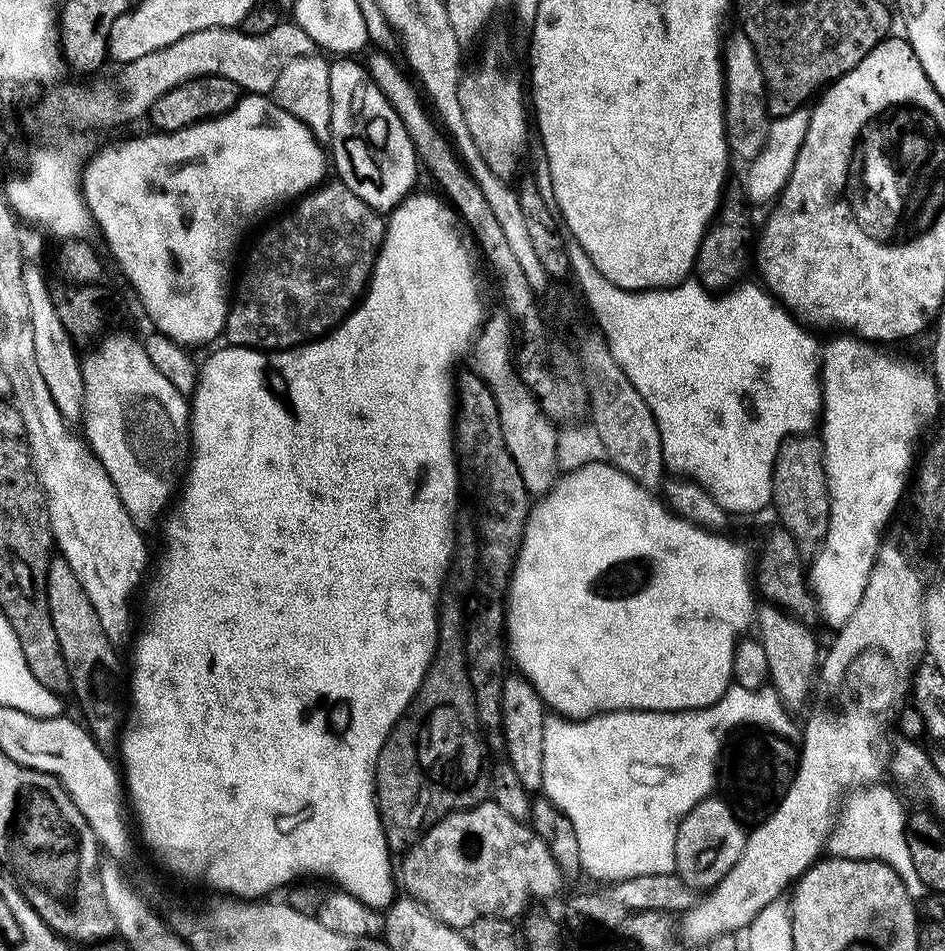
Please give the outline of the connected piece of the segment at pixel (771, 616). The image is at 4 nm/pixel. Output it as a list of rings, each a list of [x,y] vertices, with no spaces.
[[[761,605],[756,612],[756,627],[762,650],[766,650],[768,678],[771,687],[785,705],[800,704],[808,696],[808,679],[814,676],[818,668],[816,640],[807,623],[784,612],[777,605]]]

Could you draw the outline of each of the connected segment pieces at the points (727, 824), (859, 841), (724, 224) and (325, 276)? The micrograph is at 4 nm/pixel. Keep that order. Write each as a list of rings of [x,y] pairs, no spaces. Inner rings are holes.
[[[712,794],[707,799],[700,800],[680,820],[678,834],[674,842],[675,875],[688,884],[689,889],[715,888],[720,879],[732,869],[734,862],[742,858],[742,850],[748,837],[745,825],[732,810],[727,799],[719,800],[718,795]]]
[[[873,782],[849,791],[839,805],[838,815],[835,817],[831,832],[828,833],[826,848],[833,856],[884,861],[894,869],[898,878],[902,878],[909,894],[914,898],[920,898],[925,895],[926,889],[922,878],[918,878],[914,870],[914,862],[910,862],[906,811],[904,812],[899,798],[895,796],[897,793],[889,788],[884,782]]]
[[[729,183],[721,195],[720,207],[717,208],[716,215],[713,216],[696,251],[695,279],[713,294],[723,293],[741,283],[745,279],[744,271],[750,268],[750,257],[754,252],[751,210],[753,211],[746,199],[745,185]]]
[[[324,182],[311,192],[305,192],[303,196],[295,201],[296,208],[289,207],[284,217],[277,224],[272,224],[264,233],[260,240],[264,243],[264,257],[261,258],[258,253],[252,252],[248,256],[248,265],[244,268],[244,273],[240,276],[240,285],[235,285],[234,295],[231,297],[228,306],[228,322],[226,325],[226,340],[229,345],[238,348],[259,348],[261,350],[283,350],[285,348],[294,348],[301,344],[307,344],[308,341],[317,339],[329,332],[352,311],[354,305],[359,301],[369,276],[372,275],[372,263],[376,260],[376,254],[380,250],[380,243],[384,240],[385,217],[376,209],[366,206],[358,194],[354,194],[339,182],[328,184]]]

